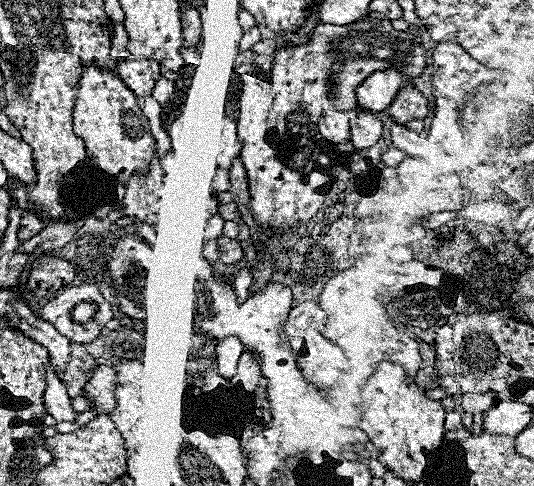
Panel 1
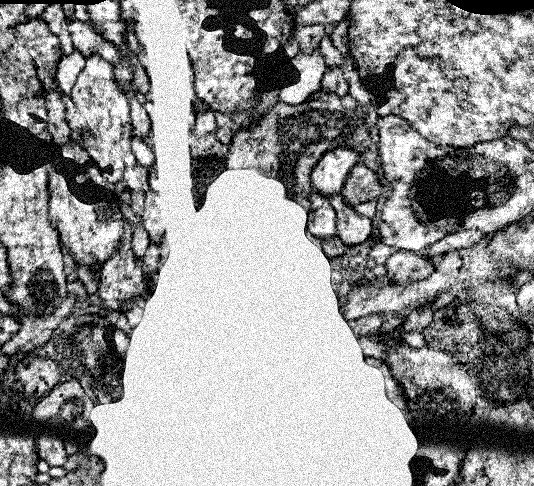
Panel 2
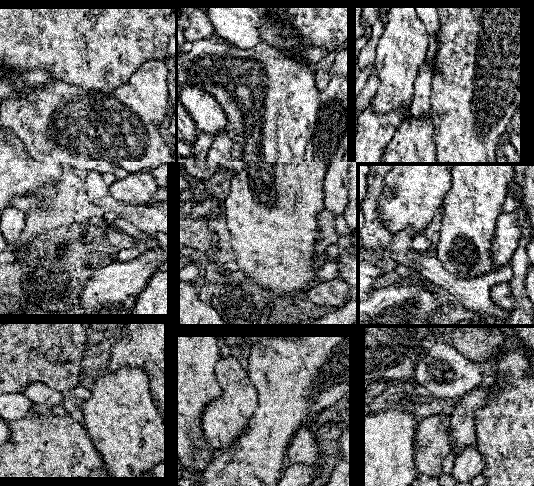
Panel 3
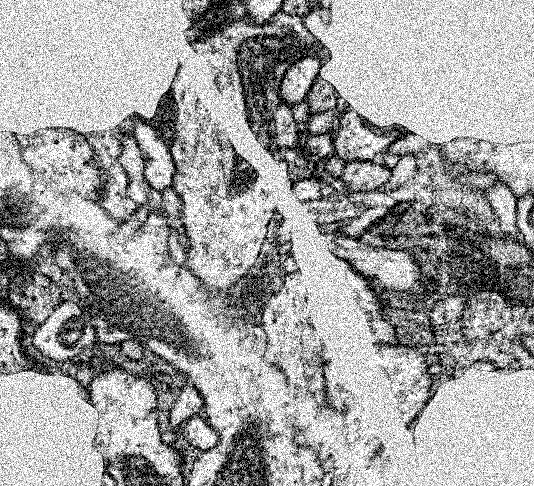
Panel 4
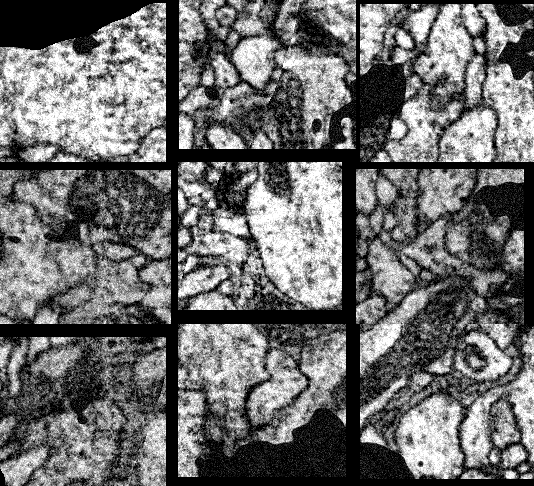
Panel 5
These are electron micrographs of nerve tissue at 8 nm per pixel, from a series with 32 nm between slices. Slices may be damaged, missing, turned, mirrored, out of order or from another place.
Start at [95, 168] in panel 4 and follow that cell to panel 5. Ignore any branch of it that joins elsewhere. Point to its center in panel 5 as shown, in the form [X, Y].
[467, 149]

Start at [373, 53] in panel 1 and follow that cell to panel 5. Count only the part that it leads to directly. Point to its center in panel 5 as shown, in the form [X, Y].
[299, 211]

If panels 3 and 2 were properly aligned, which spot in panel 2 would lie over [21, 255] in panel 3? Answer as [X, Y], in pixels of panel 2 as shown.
[521, 334]

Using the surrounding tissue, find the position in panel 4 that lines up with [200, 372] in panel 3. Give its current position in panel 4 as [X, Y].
[278, 339]

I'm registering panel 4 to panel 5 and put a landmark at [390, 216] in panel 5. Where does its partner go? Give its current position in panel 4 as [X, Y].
[132, 187]

